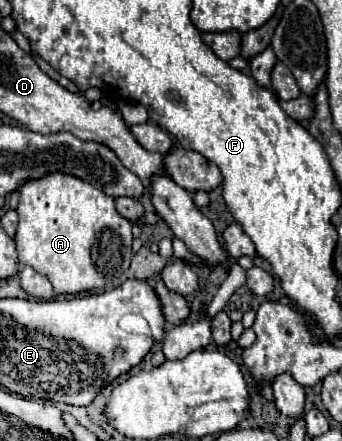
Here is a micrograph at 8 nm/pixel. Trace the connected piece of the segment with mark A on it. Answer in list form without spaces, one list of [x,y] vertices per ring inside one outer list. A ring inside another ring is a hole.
[[[48,174],[40,180],[30,180],[20,186],[16,252],[18,260],[36,272],[44,274],[56,294],[78,294],[94,288],[106,288],[108,282],[122,276],[132,260],[132,234],[130,222],[114,208],[114,198],[100,194],[92,184],[66,174]]]

